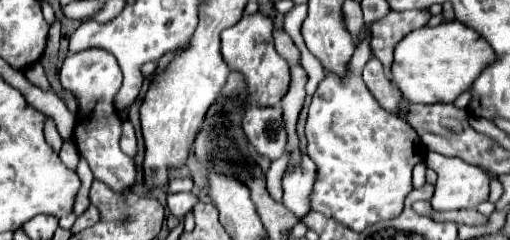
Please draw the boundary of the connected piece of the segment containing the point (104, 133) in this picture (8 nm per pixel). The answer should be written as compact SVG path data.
M84 49L78 53L70 53L64 59L58 77L62 87L72 91L78 101L74 143L80 157L88 161L94 177L104 181L118 195L132 191L132 187L136 185L136 163L120 151L122 119L114 107L114 97L120 91L122 73L114 55L104 49Z

